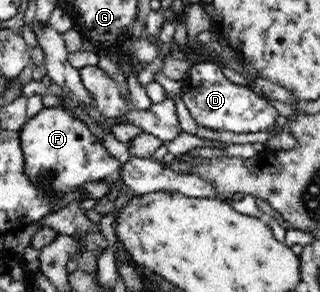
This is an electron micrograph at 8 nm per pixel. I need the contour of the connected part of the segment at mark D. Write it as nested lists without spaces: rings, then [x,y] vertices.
[[[202,62],[191,66],[189,76],[182,81],[181,98],[190,115],[202,127],[212,131],[250,134],[277,127],[278,110],[247,86],[234,84],[221,70],[221,66]]]

